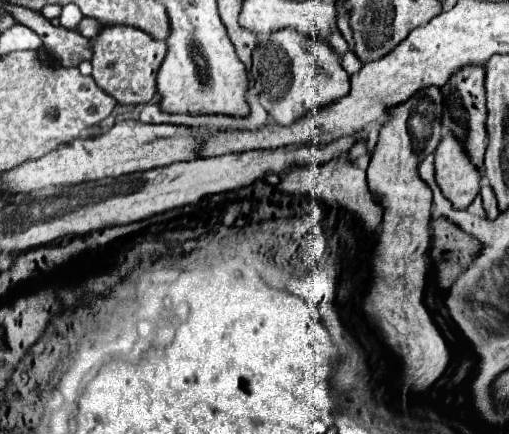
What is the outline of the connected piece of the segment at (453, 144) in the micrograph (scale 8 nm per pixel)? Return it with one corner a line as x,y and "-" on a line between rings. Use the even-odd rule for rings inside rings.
447,132
435,152
435,176
455,208
467,208
481,188
483,172
465,156
461,140

